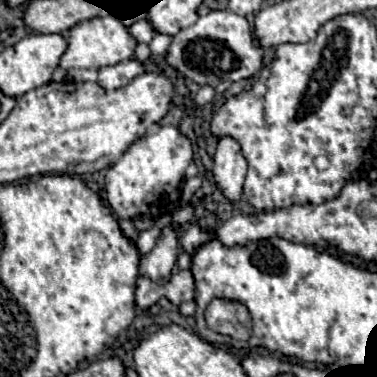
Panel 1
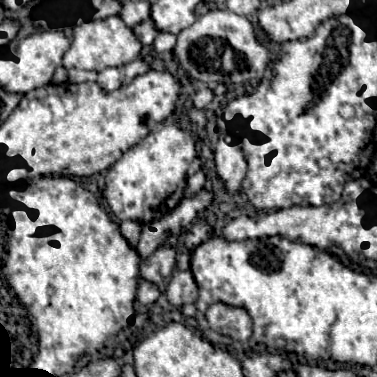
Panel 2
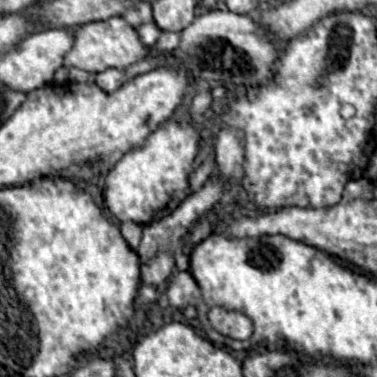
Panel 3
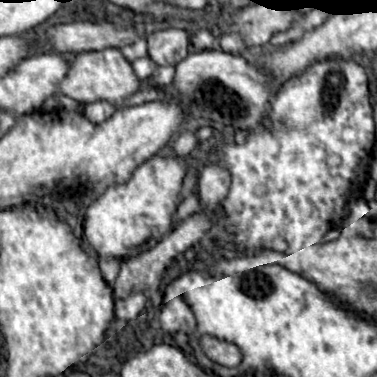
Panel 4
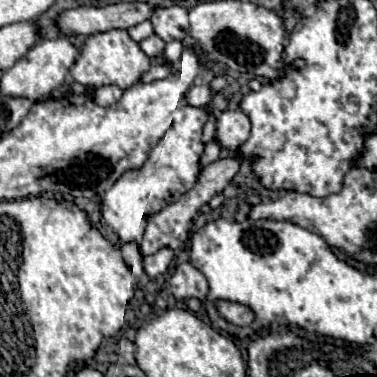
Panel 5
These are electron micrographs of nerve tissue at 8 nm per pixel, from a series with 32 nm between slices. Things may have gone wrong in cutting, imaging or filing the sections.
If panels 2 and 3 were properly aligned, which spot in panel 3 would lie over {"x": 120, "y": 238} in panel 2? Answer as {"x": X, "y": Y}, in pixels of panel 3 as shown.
{"x": 120, "y": 238}

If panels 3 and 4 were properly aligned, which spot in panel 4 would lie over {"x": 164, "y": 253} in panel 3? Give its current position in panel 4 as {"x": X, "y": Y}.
{"x": 139, "y": 287}

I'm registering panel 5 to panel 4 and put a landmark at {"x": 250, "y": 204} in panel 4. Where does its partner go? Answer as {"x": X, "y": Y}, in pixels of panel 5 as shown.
{"x": 270, "y": 148}

